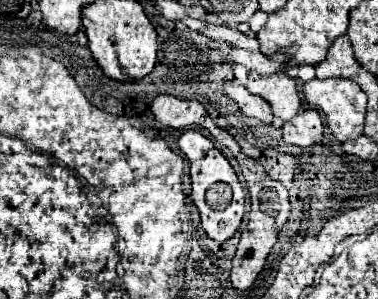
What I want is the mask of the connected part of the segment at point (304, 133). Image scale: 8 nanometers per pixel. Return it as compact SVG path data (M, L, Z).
M312 108L300 110L298 116L284 122L284 126L282 126L282 138L286 144L306 148L306 146L322 142L322 136L324 136L322 118L320 118L318 110L312 110Z

